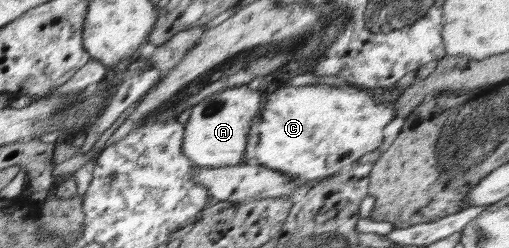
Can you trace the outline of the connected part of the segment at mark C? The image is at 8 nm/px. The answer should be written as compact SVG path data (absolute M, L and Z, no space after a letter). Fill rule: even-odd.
M326 84L294 87L288 85L272 92L260 109L260 122L248 134L243 159L296 177L299 182L330 178L338 170L349 169L364 154L376 150L384 140L384 128L394 120L392 104L378 102L363 88L334 87Z

